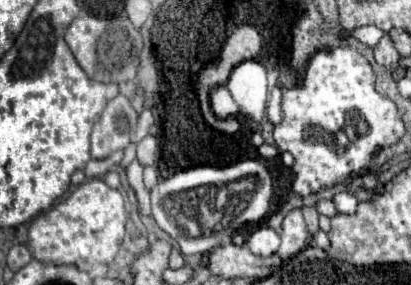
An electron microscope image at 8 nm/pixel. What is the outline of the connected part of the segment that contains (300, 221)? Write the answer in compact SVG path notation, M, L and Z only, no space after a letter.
M292 210L284 216L282 220L282 232L280 232L280 248L276 250L276 254L282 260L288 260L292 256L296 256L304 246L308 246L310 242L310 234L302 216L302 210Z

